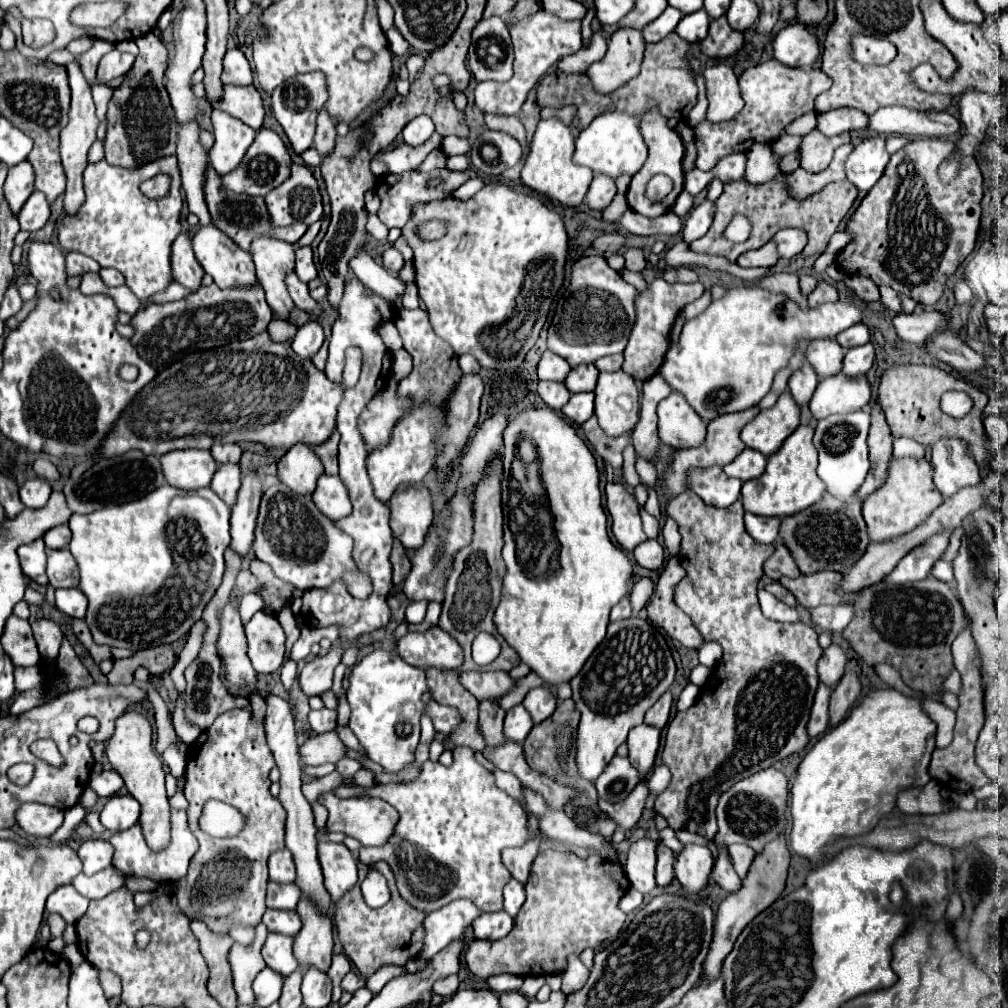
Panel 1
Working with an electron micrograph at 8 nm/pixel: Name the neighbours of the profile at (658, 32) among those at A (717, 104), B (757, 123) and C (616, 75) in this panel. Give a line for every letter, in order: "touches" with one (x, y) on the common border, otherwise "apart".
A: apart
B: apart
C: touches (643, 37)

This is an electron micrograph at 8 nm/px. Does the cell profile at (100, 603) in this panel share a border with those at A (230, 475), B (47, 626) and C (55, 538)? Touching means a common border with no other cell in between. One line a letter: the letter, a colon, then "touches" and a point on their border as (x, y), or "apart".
A: touches (219, 497)
B: apart
C: touches (71, 535)

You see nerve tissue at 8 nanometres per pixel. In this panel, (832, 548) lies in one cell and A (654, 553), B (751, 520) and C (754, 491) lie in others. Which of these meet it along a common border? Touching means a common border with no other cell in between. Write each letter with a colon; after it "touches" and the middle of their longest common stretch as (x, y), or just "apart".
A: apart
B: touches (779, 528)
C: touches (805, 508)

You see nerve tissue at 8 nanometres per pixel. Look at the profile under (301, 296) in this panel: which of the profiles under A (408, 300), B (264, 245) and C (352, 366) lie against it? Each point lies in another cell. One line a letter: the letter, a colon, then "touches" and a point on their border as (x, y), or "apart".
A: apart
B: touches (286, 288)
C: apart

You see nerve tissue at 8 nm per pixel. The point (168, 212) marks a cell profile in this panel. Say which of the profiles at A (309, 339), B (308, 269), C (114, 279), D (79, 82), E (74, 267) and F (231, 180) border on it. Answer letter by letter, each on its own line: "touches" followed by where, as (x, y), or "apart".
A: apart
B: apart
C: touches (118, 270)
D: touches (84, 192)
E: touches (86, 255)
F: apart

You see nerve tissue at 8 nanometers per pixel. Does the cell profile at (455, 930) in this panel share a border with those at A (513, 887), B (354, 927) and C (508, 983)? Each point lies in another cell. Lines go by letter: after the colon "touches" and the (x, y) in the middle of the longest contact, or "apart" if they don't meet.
A: apart
B: touches (423, 935)
C: apart

